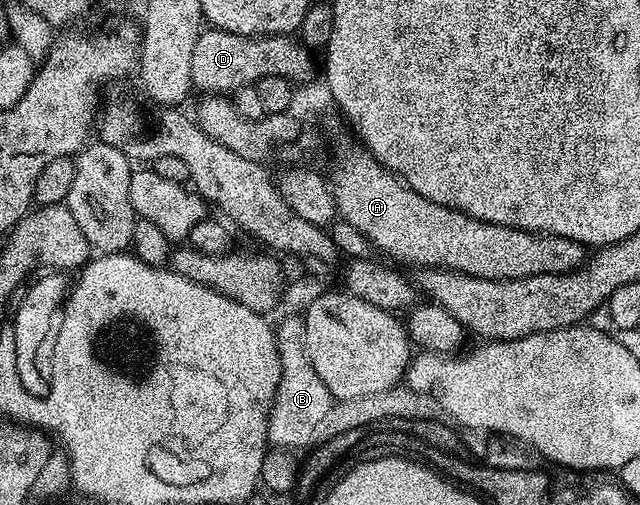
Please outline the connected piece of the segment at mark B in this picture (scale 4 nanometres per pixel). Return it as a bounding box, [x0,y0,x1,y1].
[267,317,333,452]

